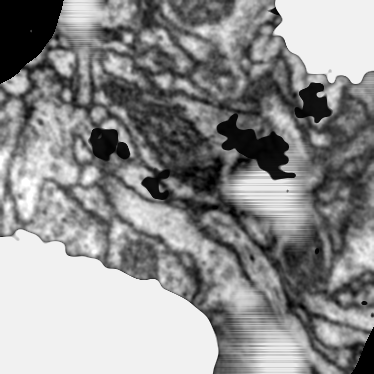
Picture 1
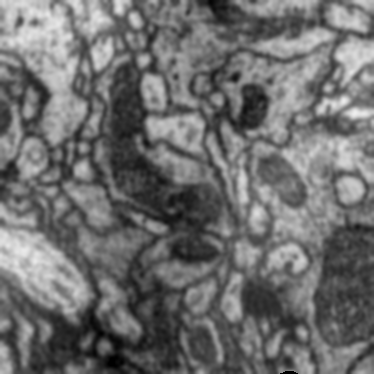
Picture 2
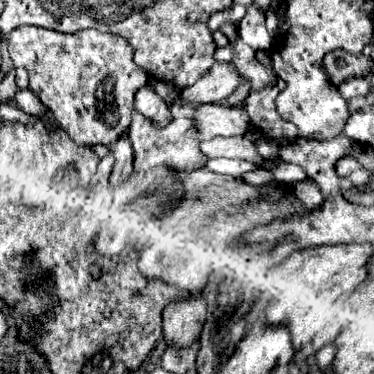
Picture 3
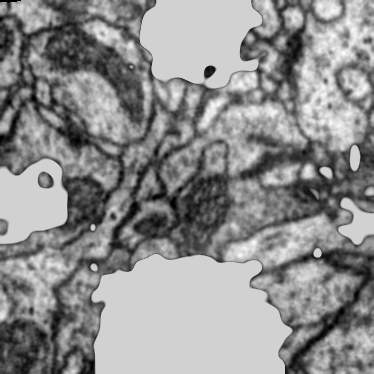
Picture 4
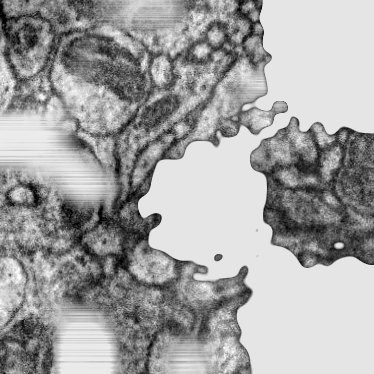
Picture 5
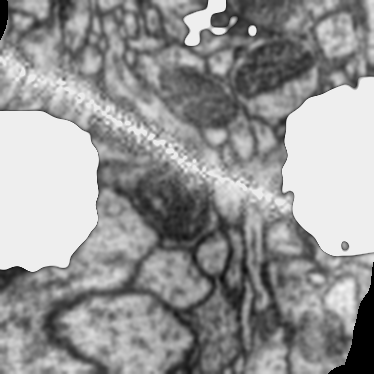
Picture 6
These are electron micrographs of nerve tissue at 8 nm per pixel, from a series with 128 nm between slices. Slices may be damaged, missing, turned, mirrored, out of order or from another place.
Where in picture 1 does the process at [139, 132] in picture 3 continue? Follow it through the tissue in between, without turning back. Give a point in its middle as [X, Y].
[88, 174]

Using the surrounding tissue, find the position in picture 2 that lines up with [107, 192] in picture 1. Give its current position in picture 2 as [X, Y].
[223, 117]

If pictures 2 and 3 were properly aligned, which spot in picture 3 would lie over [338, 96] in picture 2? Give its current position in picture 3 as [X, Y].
[12, 82]

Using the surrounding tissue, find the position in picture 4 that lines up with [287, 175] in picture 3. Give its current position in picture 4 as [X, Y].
[296, 183]

